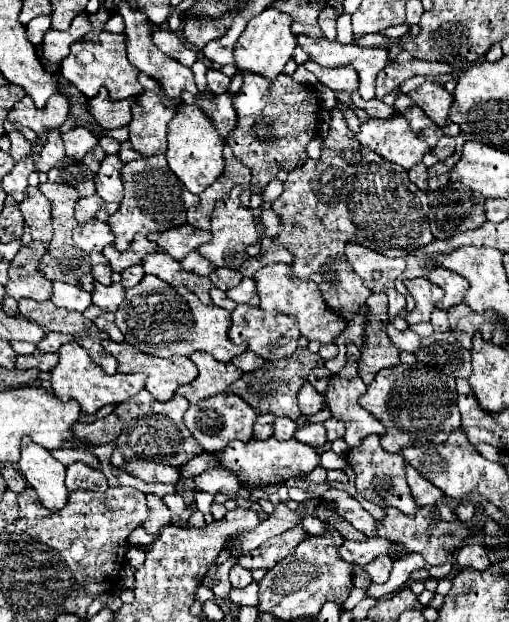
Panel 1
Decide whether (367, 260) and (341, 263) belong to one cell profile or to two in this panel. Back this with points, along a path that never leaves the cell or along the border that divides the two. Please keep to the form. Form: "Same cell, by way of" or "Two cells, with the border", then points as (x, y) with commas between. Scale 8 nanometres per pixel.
Two cells, with the border (358, 244), (348, 244), (345, 247), (345, 255), (353, 271), (361, 277), (364, 286), (367, 286), (371, 293)

